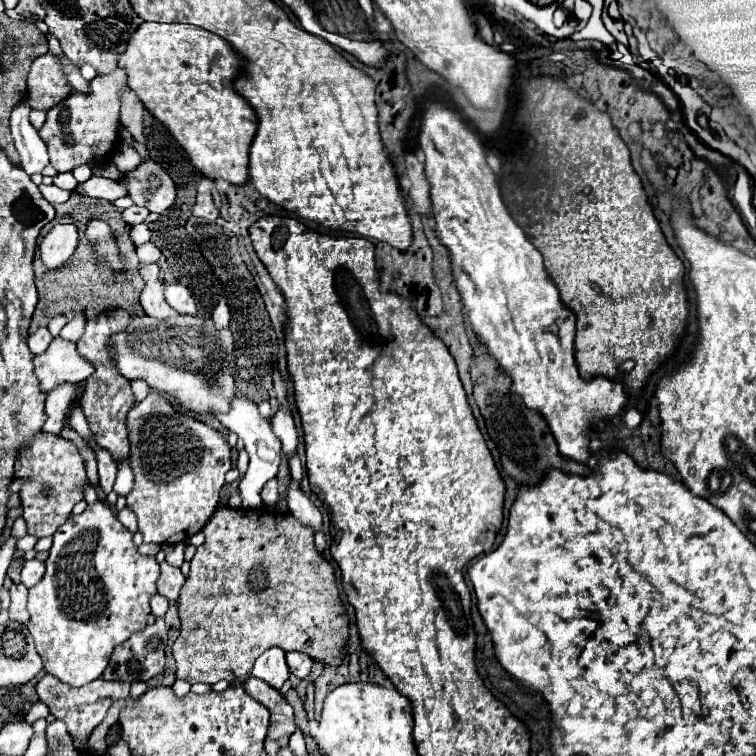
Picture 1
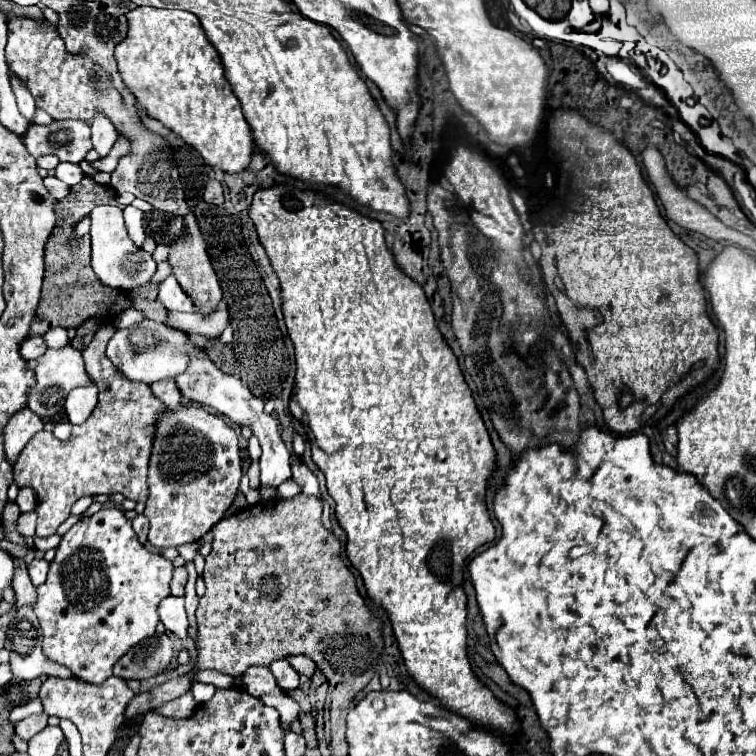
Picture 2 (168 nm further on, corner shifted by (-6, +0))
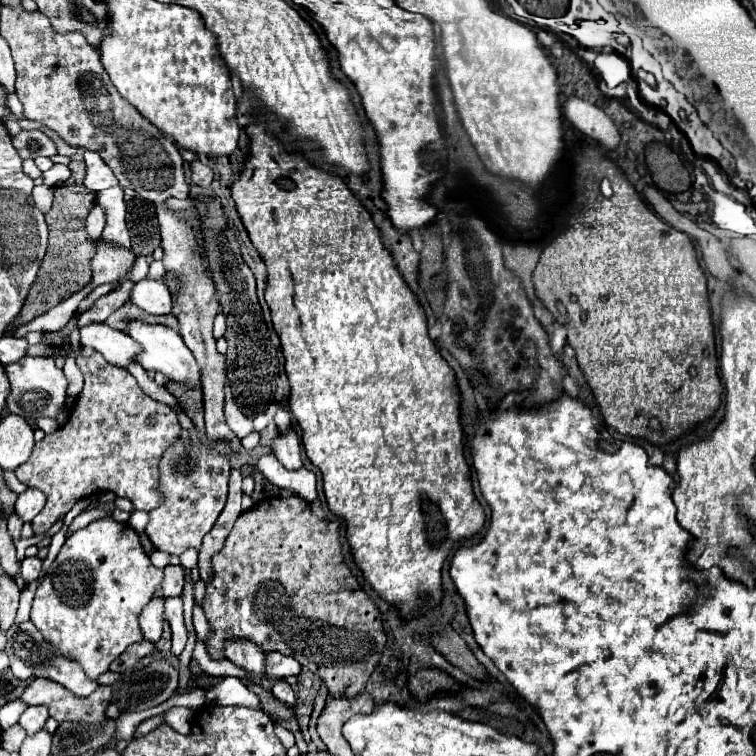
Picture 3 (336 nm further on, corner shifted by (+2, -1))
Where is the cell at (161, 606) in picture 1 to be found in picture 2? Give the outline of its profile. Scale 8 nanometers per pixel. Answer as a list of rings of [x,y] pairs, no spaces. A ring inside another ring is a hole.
[[[166,597],[158,605],[158,615],[160,621],[164,623],[166,631],[172,631],[176,637],[186,639],[186,629],[188,629],[188,619],[184,611],[184,599],[182,597]]]

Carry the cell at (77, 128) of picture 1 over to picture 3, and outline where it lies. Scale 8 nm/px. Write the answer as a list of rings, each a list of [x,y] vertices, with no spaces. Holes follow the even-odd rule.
[[[30,130],[30,132],[20,132],[12,136],[12,146],[20,154],[20,158],[38,158],[38,156],[54,156],[56,146],[54,142],[40,130]]]

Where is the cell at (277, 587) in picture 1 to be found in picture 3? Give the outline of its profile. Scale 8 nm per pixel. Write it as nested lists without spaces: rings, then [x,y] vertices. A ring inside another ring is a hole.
[[[300,496],[266,498],[236,520],[222,552],[212,558],[212,568],[214,578],[206,584],[204,614],[214,628],[214,636],[210,636],[208,642],[208,654],[214,660],[224,658],[222,644],[226,636],[250,636],[264,652],[276,650],[296,658],[304,668],[326,682],[332,698],[356,696],[364,690],[374,672],[374,662],[378,666],[382,656],[386,634],[380,610],[344,564],[338,520],[320,520]]]

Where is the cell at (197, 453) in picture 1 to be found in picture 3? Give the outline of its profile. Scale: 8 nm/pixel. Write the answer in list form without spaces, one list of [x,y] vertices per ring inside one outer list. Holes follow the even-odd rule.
[[[182,438],[168,448],[162,456],[160,488],[164,502],[150,512],[150,522],[146,528],[152,544],[168,554],[180,556],[188,548],[200,550],[202,538],[210,532],[216,518],[220,516],[226,494],[228,494],[228,476],[230,476],[228,458],[220,456],[214,448],[200,446],[198,442],[186,444]]]

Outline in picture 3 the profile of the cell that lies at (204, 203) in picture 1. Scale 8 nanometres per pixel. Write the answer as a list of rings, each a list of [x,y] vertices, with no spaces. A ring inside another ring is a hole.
[[[194,158],[192,160],[192,184],[198,184],[198,186],[210,186],[210,182],[214,180],[214,172],[212,168],[200,160],[200,158]]]

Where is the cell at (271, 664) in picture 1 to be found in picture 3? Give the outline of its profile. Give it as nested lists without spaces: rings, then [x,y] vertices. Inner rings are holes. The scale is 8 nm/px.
[[[284,680],[276,682],[276,686],[272,688],[272,694],[276,696],[276,700],[284,702],[286,706],[296,708],[296,696],[294,696],[294,690],[292,690],[292,686],[290,686],[290,684],[286,684]]]

